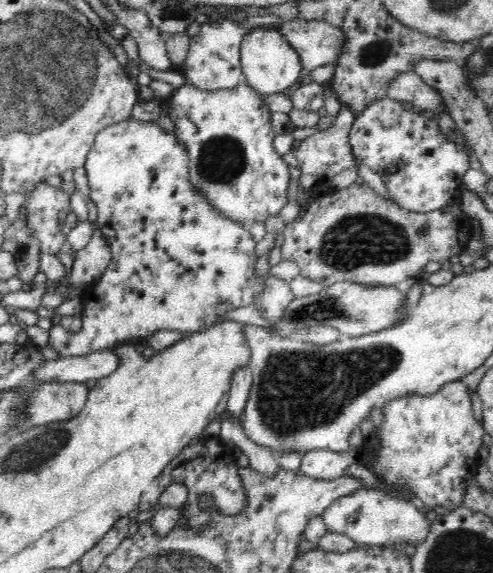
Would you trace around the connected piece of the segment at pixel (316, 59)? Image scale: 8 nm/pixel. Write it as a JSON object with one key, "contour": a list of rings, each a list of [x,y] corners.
{"contour":[[[300,17],[283,22],[273,28],[299,54],[301,73],[322,65],[337,64],[343,41],[346,40],[346,32],[341,27]]]}

